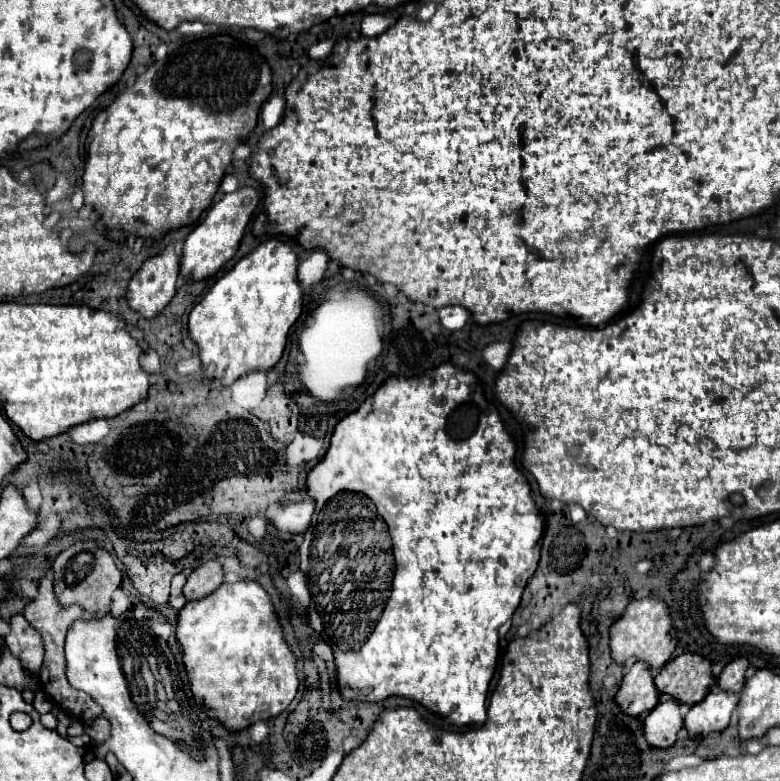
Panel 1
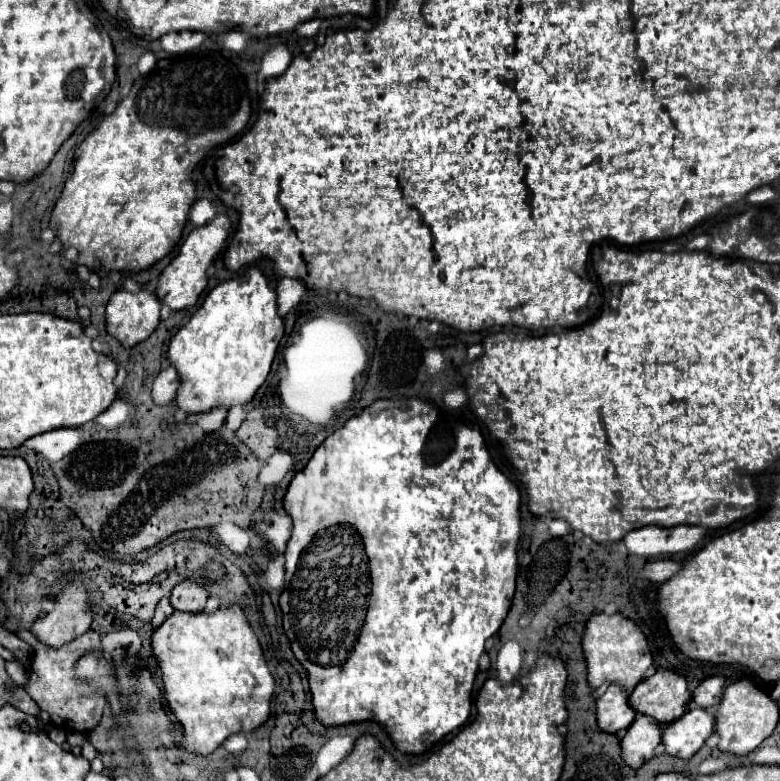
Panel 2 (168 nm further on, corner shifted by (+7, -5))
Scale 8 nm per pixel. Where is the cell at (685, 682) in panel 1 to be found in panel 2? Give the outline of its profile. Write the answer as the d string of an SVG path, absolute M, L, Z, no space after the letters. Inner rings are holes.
M657 671L649 679L641 681L629 695L631 707L637 713L653 717L659 725L679 719L691 703L685 677L673 671Z

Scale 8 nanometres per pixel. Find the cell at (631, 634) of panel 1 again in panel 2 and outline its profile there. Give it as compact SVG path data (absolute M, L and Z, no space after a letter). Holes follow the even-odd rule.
M619 613L591 615L591 619L585 625L585 637L581 639L581 645L587 663L587 683L591 683L593 689L599 689L603 683L611 683L631 693L653 661L651 657L645 657L645 653L649 653L645 635Z

